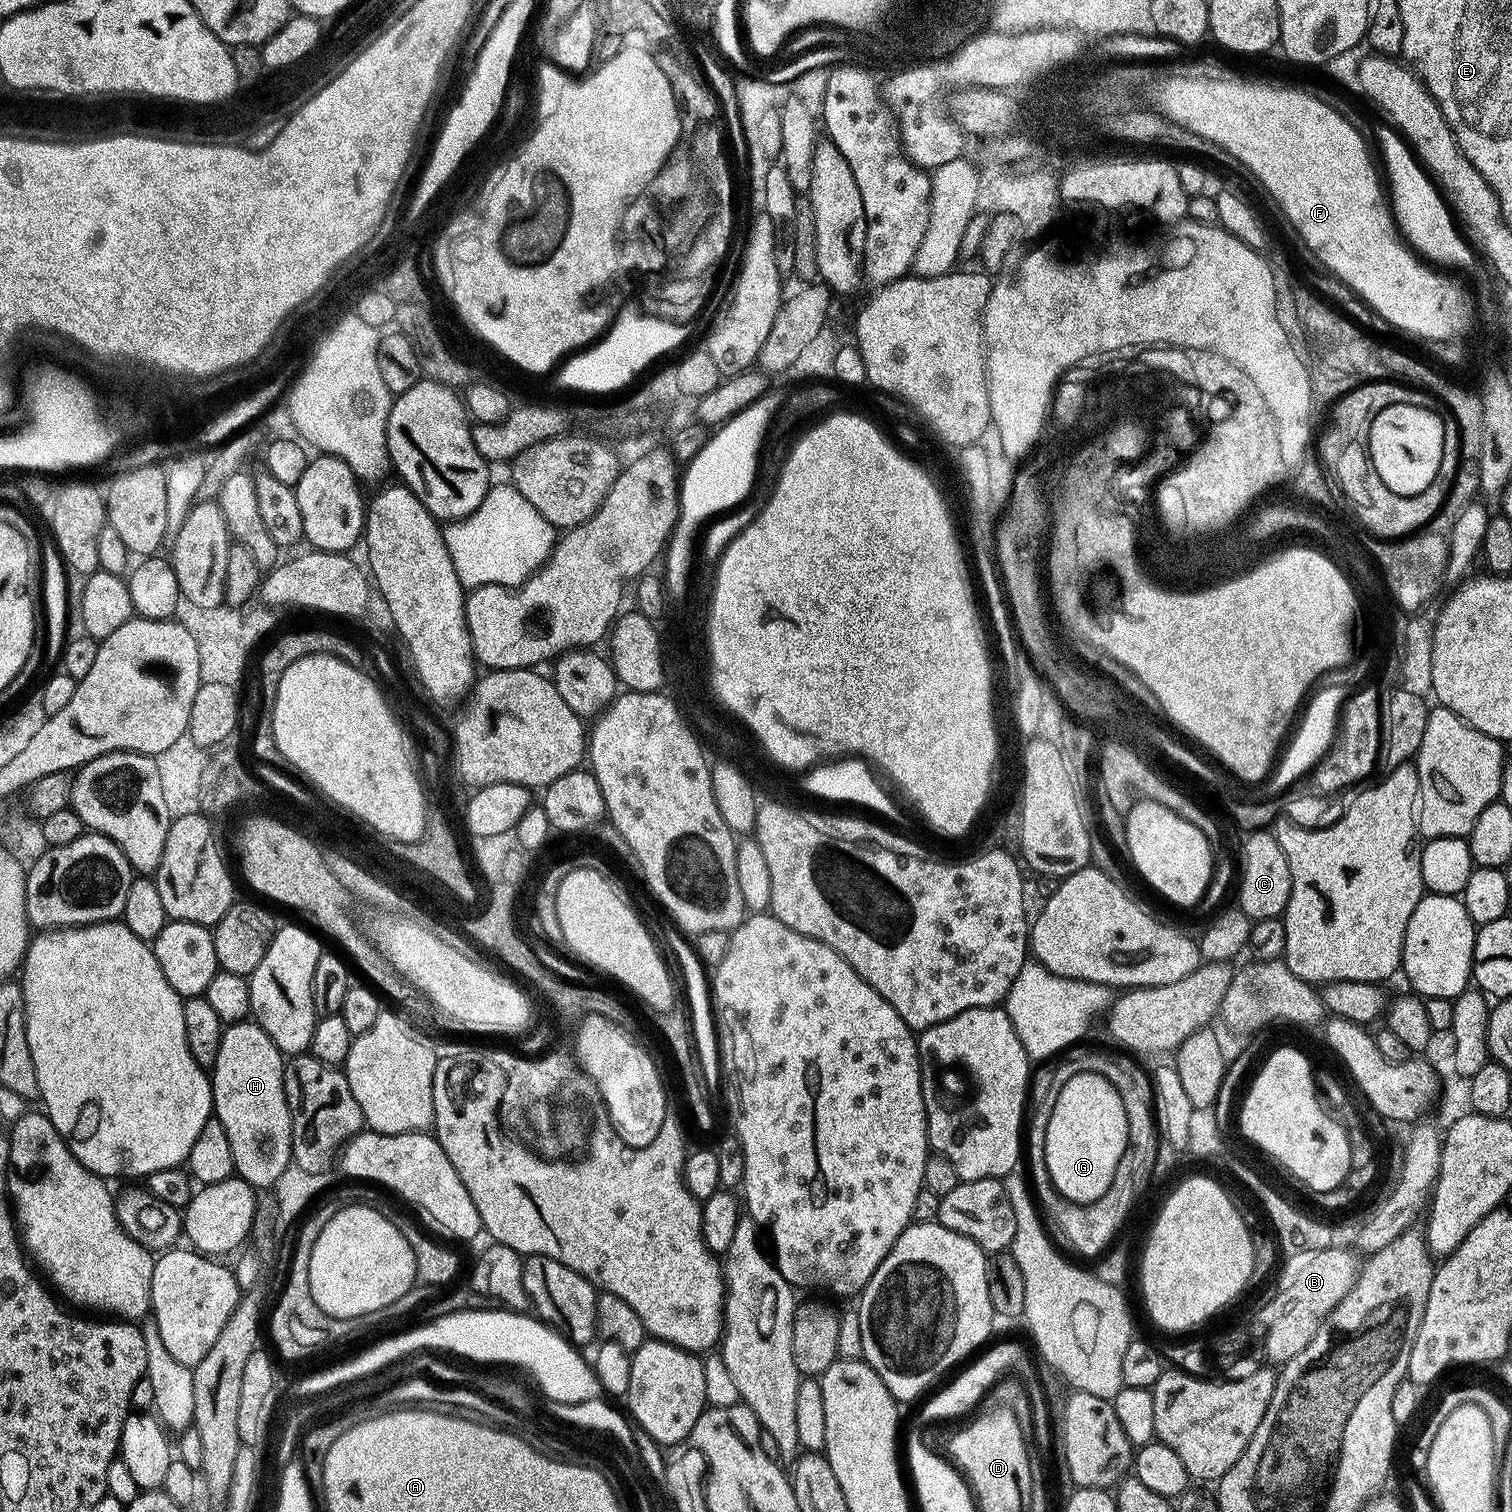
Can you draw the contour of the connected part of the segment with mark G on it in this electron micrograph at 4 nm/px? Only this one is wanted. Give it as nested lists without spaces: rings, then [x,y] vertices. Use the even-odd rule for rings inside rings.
[[[1081,1070],[1062,1086],[1058,1098],[1052,1107],[1050,1122],[1046,1126],[1046,1170],[1054,1182],[1054,1186],[1066,1199],[1075,1204],[1093,1204],[1106,1190],[1110,1190],[1110,1182],[1114,1182],[1114,1174],[1121,1171],[1122,1161],[1129,1151],[1128,1124],[1130,1117],[1126,1114],[1126,1106],[1122,1102],[1120,1092],[1105,1078],[1103,1071],[1088,1072]]]

